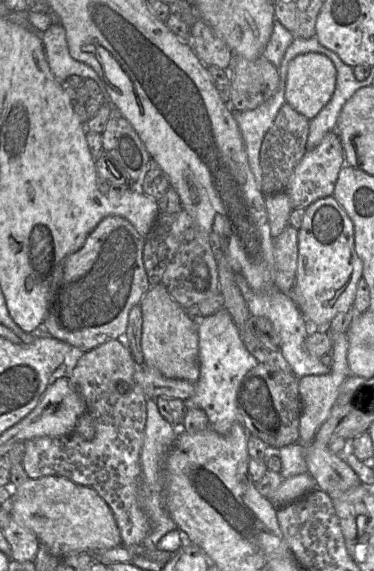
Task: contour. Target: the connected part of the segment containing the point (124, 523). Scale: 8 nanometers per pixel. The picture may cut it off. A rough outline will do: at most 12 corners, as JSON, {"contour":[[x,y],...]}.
{"contour":[[125,337],[71,356],[94,421],[25,441],[29,478],[92,487],[122,545],[151,521],[140,505],[147,396]]}

